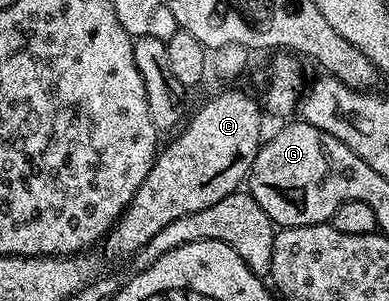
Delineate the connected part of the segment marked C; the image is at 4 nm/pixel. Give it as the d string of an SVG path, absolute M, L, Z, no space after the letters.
M222 91L192 115L189 116L190 124L188 119L173 136L175 139L159 150L154 167L148 169L148 177L144 177L126 211L106 235L104 248L108 254L134 255L164 226L179 221L180 217L207 209L237 192L247 182L252 161L264 139L264 111L259 100L257 103L242 91Z

